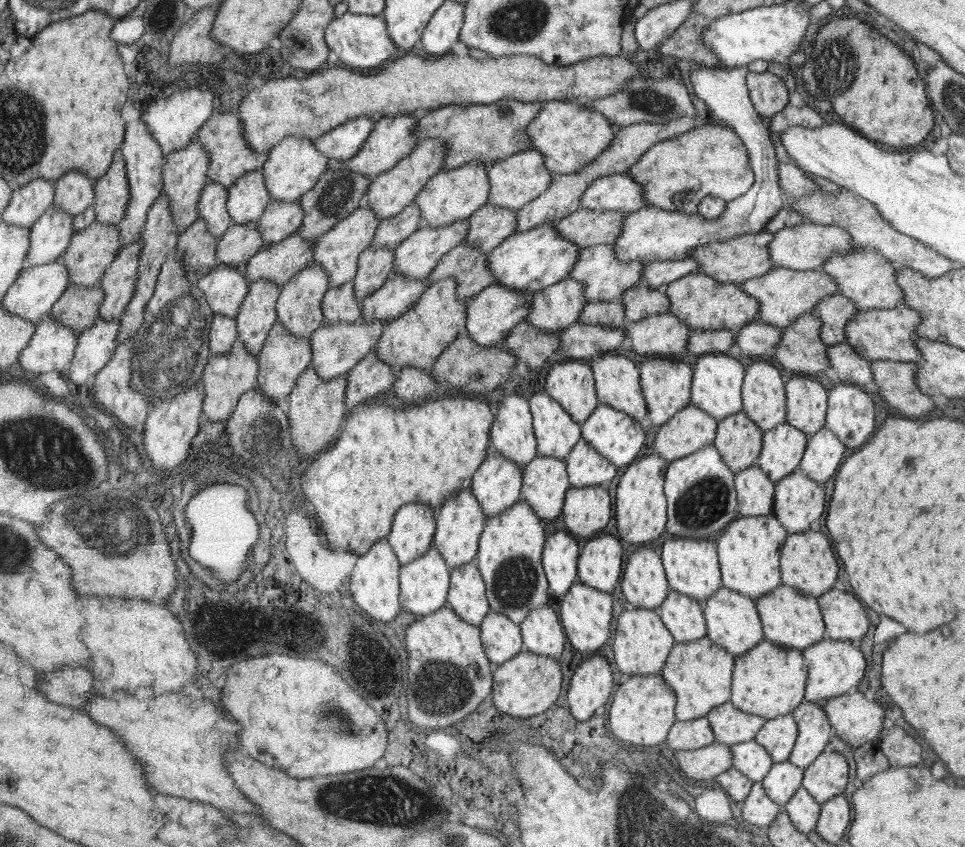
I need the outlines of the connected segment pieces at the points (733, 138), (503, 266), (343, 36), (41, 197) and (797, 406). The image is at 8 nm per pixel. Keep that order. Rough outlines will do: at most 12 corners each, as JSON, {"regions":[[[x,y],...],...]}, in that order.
{"regions":[[[722,123],[656,143],[628,174],[648,205],[696,213],[754,184]],[[555,223],[515,232],[487,259],[531,295],[566,279],[579,249]],[[346,13],[327,45],[346,68],[376,68],[398,48],[382,16]],[[53,182],[16,189],[1,219],[30,229],[53,206]],[[815,380],[787,384],[788,423],[807,436],[825,428],[827,394]]]}

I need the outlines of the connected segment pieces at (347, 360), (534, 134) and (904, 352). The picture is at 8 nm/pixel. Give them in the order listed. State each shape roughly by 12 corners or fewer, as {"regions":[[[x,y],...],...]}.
{"regions":[[[379,320],[325,323],[310,335],[310,366],[325,381],[374,350]],[[574,99],[548,101],[527,128],[553,174],[584,168],[618,126]],[[860,309],[845,341],[869,361],[921,362],[921,316]]]}

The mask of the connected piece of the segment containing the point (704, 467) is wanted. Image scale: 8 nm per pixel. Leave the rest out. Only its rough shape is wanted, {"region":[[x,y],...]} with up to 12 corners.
{"region":[[717,448],[671,462],[668,534],[696,539],[736,518]]}

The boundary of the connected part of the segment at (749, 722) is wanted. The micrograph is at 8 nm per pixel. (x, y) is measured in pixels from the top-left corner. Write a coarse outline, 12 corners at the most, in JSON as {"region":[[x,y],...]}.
{"region":[[730,702],[706,717],[715,742],[754,739],[767,722]]}

